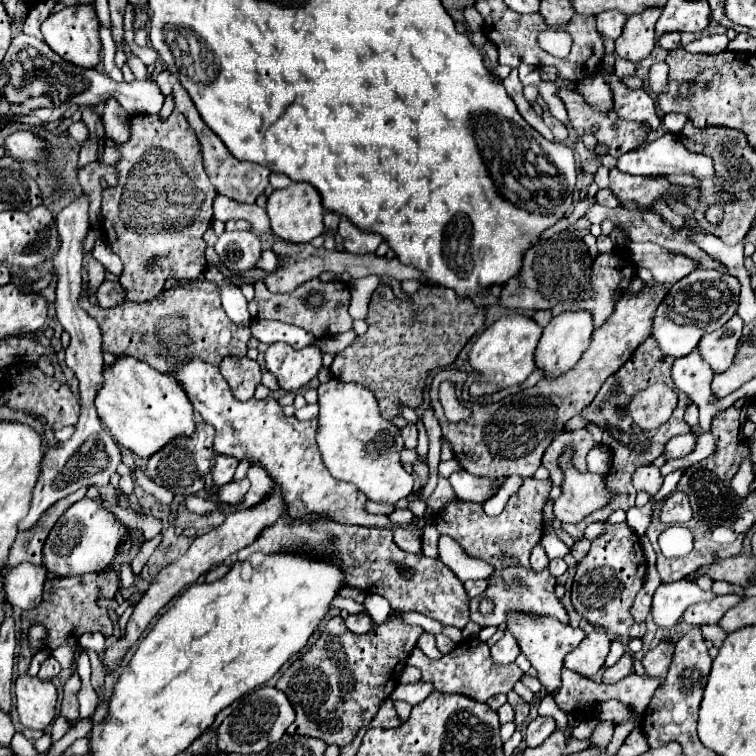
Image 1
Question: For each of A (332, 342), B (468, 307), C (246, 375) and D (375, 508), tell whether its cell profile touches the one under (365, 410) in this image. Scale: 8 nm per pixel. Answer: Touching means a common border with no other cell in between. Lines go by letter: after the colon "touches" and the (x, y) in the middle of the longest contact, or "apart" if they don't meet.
A: apart
B: touches (370, 390)
C: apart
D: touches (381, 503)

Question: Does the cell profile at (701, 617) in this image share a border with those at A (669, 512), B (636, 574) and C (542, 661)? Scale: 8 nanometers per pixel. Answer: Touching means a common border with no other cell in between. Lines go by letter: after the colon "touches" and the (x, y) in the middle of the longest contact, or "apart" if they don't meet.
A: apart
B: apart
C: apart

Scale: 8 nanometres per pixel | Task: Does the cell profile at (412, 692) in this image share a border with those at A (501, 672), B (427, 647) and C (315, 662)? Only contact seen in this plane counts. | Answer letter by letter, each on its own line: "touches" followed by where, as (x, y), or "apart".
A: touches (429, 683)
B: apart
C: touches (392, 691)

